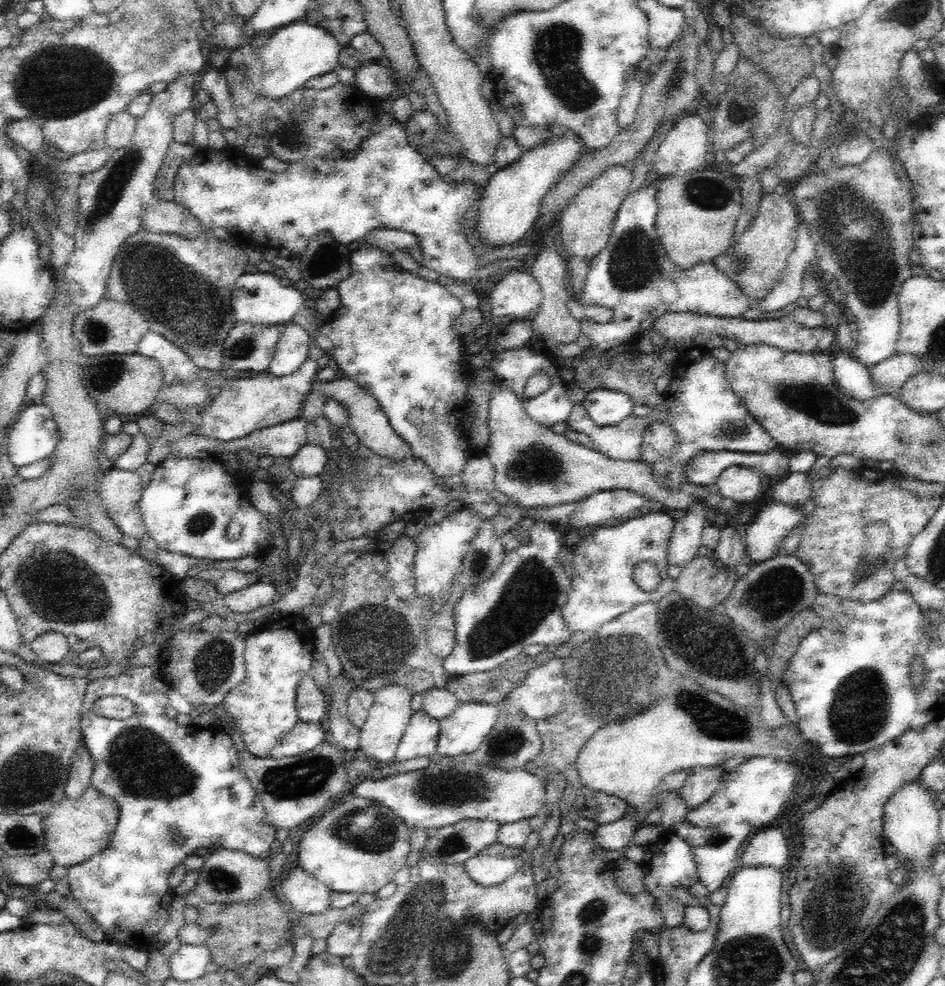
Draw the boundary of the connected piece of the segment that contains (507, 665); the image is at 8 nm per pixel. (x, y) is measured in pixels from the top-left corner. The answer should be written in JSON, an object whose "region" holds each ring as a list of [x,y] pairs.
{"region":[[[544,649],[537,655],[526,655],[523,651],[516,657],[500,664],[498,668],[488,672],[475,672],[462,676],[450,676],[445,689],[453,692],[461,703],[466,702],[484,702],[488,704],[498,704],[520,684],[528,674],[529,670],[536,668],[539,664],[544,664],[550,658],[550,651]]]}

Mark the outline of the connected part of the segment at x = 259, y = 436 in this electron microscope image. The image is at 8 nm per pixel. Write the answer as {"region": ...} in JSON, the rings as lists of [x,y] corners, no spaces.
{"region":[[[299,417],[268,428],[254,430],[242,438],[229,440],[224,446],[224,451],[236,453],[241,448],[250,448],[260,455],[290,458],[307,443],[306,432],[306,421]]]}

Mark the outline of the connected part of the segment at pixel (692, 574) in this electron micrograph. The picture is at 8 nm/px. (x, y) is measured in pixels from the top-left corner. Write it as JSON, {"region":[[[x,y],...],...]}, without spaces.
{"region":[[[710,553],[686,564],[676,584],[682,598],[692,600],[699,610],[716,610],[724,606],[737,580],[734,568],[720,566]]]}

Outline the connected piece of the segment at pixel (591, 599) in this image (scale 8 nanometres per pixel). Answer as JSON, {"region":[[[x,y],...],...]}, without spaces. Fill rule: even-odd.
{"region":[[[664,512],[634,516],[619,526],[600,526],[584,539],[575,539],[572,551],[570,592],[562,616],[572,633],[598,632],[601,625],[632,610],[636,605],[658,601],[674,590],[674,581],[667,574],[667,555],[674,518]],[[642,562],[652,562],[661,575],[660,586],[654,592],[642,590],[634,581],[634,570]]]}

